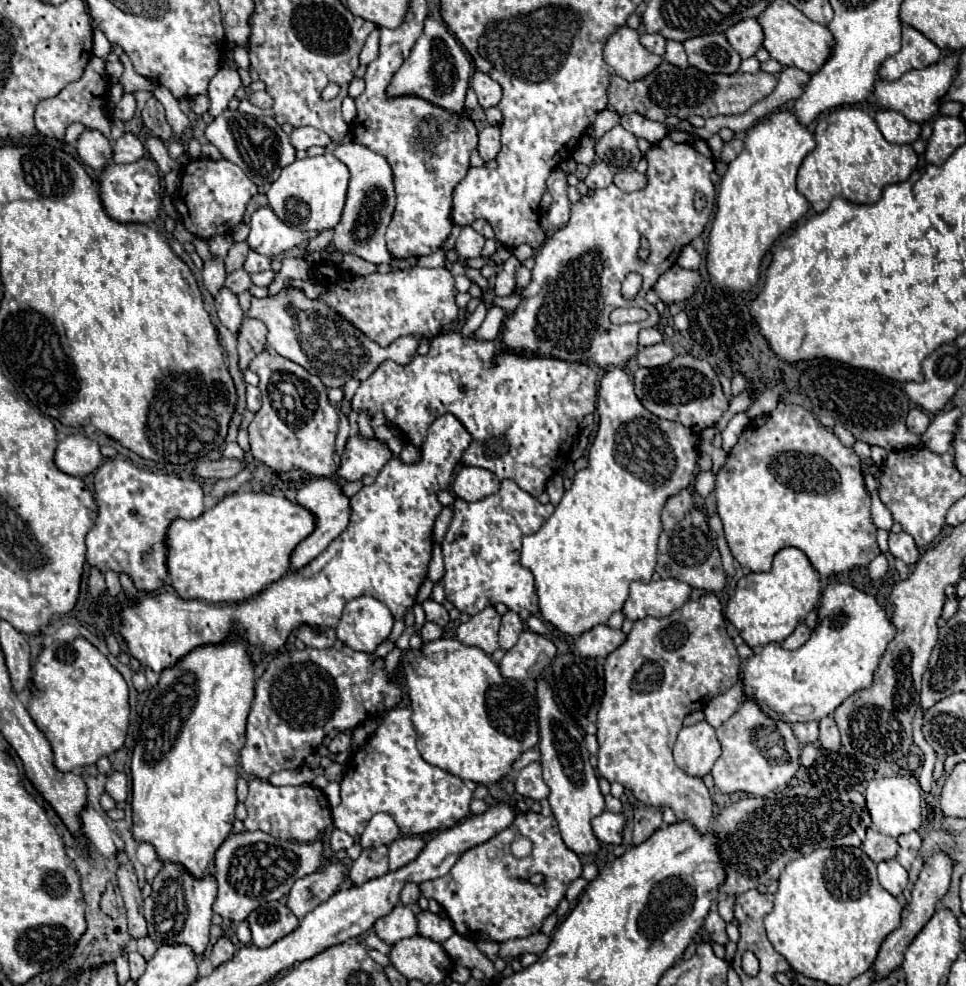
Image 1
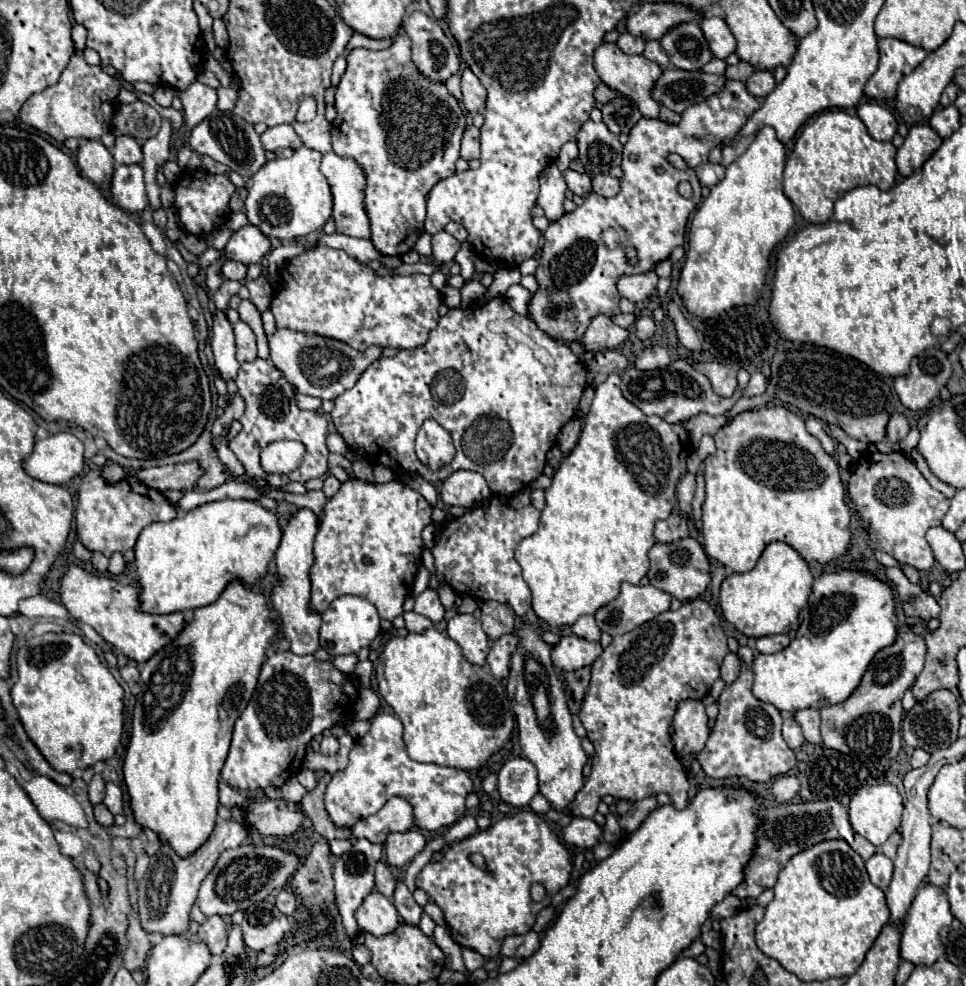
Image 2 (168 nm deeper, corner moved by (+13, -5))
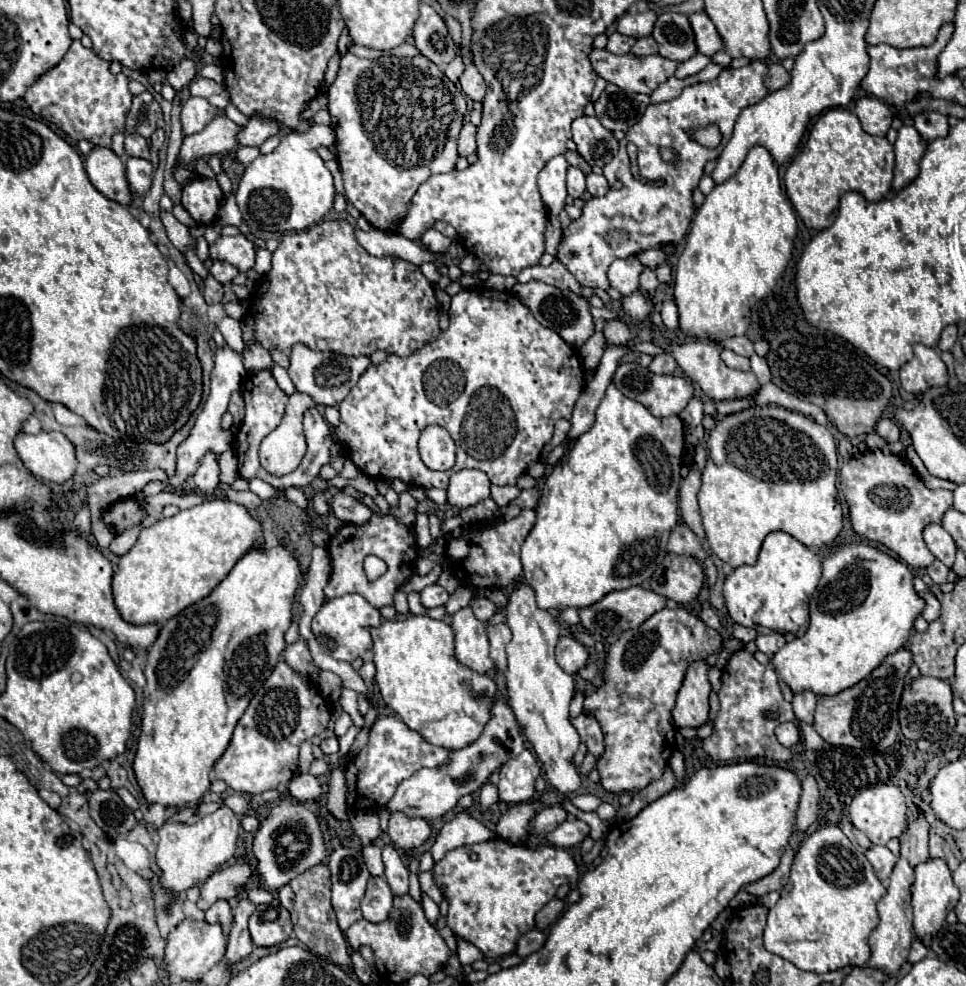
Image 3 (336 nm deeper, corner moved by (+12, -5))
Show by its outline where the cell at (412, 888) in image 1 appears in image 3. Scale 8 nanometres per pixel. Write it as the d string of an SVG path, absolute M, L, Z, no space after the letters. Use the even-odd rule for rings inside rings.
M373 843L369 845L363 845L361 847L361 853L363 853L363 859L365 859L365 865L369 869L371 875L377 875L377 877L383 877L383 861L381 861L381 849Z

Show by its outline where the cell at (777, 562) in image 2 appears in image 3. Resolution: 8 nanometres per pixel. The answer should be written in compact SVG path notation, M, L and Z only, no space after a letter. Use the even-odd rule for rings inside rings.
M773 531L765 537L755 565L737 567L723 585L725 605L731 619L743 627L771 629L779 633L797 633L797 625L789 613L801 605L821 579L821 557L801 541L783 531Z

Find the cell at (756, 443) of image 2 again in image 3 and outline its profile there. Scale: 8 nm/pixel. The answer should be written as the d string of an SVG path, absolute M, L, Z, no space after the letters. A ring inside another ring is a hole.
M753 405L753 407L747 407L739 413L731 413L731 415L723 417L721 421L717 421L715 429L711 431L711 435L707 439L707 451L709 451L709 455L707 455L707 463L705 463L705 469L703 469L703 485L697 493L697 499L699 499L699 507L701 507L703 529L705 529L705 535L707 535L709 549L721 561L729 563L731 567L753 565L757 561L759 547L761 547L763 539L771 531L785 531L811 549L819 549L823 545L829 545L829 543L835 541L835 537L839 535L839 531L843 527L843 509L841 509L841 503L837 501L837 487L835 487L835 483L837 483L837 447L835 447L835 439L833 439L831 431L827 427L815 423L813 419L809 419L809 417L797 413L797 411L789 411L789 409L783 409L779 405L763 405L763 407Z

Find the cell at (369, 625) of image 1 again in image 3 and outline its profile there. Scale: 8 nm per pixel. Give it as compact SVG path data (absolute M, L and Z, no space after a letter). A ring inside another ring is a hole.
M343 595L337 599L329 599L321 605L317 615L313 617L311 631L327 655L331 655L333 659L353 663L355 659L363 657L367 653L367 649L371 649L371 645L373 645L367 627L375 627L379 623L381 623L379 609L375 609L371 603L367 603L361 595Z

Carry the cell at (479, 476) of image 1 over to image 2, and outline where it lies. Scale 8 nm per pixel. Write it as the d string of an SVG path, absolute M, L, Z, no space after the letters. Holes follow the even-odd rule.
M456 471L442 483L440 489L440 497L448 507L478 507L490 493L486 479L476 471Z

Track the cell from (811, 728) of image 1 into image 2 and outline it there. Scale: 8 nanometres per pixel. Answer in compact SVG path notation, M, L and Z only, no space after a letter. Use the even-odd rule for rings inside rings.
M786 717L782 725L782 737L788 743L790 749L798 749L804 743L804 735L800 731L800 725L796 723L794 717Z

